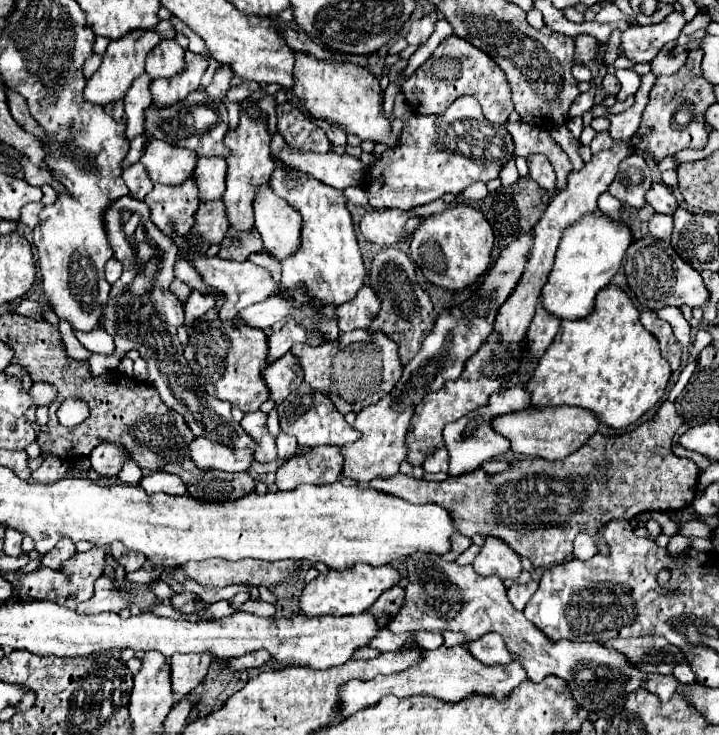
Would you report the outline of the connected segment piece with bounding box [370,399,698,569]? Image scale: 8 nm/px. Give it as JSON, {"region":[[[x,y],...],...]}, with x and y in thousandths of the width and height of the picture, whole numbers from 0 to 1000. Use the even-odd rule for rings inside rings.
{"region":[[[926,543],[915,556],[915,562],[910,565],[910,570],[896,573],[885,586],[862,595],[823,592],[821,600],[815,600],[804,614],[798,614],[796,619],[779,627],[759,627],[751,622],[726,624],[726,627],[715,627],[704,641],[690,646],[679,646],[673,638],[662,638],[659,644],[651,644],[643,649],[623,649],[615,657],[576,652],[554,644],[540,652],[531,652],[531,649],[517,652],[515,663],[581,687],[606,684],[626,698],[631,717],[643,728],[656,731],[659,725],[668,725],[668,728],[695,731],[720,755],[734,758],[743,771],[759,774],[787,763],[787,758],[796,752],[798,731],[809,722],[829,728],[840,709],[851,709],[851,706],[876,709],[885,701],[898,695],[901,698],[932,695],[932,693],[943,695],[957,690],[965,682],[971,635],[960,624],[943,624],[932,611],[935,595],[940,592],[946,578],[949,578],[949,567],[943,567],[937,548]]]}

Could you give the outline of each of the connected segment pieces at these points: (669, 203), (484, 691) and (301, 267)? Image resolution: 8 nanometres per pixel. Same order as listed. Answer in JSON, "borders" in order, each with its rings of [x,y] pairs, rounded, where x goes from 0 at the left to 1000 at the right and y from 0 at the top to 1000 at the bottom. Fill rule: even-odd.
{"borders":[[[[910,249],[901,263],[898,263],[898,276],[907,279],[907,284],[912,290],[926,290],[926,293],[935,293],[937,284],[943,282],[940,276],[940,268],[935,265],[935,260],[924,252],[924,249]]],[[[648,878],[631,880],[609,880],[604,886],[590,886],[590,897],[581,905],[548,918],[526,918],[517,927],[490,924],[473,937],[473,978],[506,965],[509,959],[523,959],[537,946],[551,948],[573,948],[573,946],[598,946],[609,948],[620,956],[637,956],[651,951],[654,946],[684,946],[693,954],[704,951],[726,927],[732,927],[732,913],[725,903],[715,898],[707,905],[673,905],[654,891]]],[[[387,227],[376,238],[376,254],[389,268],[398,268],[409,284],[420,293],[420,312],[417,312],[417,336],[414,341],[392,355],[392,388],[417,390],[423,388],[434,407],[453,412],[453,415],[476,415],[487,410],[501,390],[506,390],[503,380],[509,374],[501,336],[495,328],[492,306],[487,287],[481,284],[478,260],[459,257],[437,241],[414,233],[399,233]]]]}

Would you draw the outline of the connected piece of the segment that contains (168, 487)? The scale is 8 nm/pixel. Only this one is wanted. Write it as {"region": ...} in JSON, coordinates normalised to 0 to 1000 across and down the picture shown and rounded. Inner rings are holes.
{"region":[[[214,641],[195,652],[195,660],[203,665],[203,671],[234,671],[234,673],[256,673],[259,660],[236,644]]]}

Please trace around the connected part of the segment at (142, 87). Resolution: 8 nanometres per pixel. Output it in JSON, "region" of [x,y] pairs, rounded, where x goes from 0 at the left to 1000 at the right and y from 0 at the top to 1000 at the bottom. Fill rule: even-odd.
{"region":[[[197,99],[189,105],[184,118],[178,121],[172,132],[172,146],[175,146],[175,186],[186,189],[189,184],[200,181],[200,148],[211,140],[211,127],[209,127],[209,102]]]}

